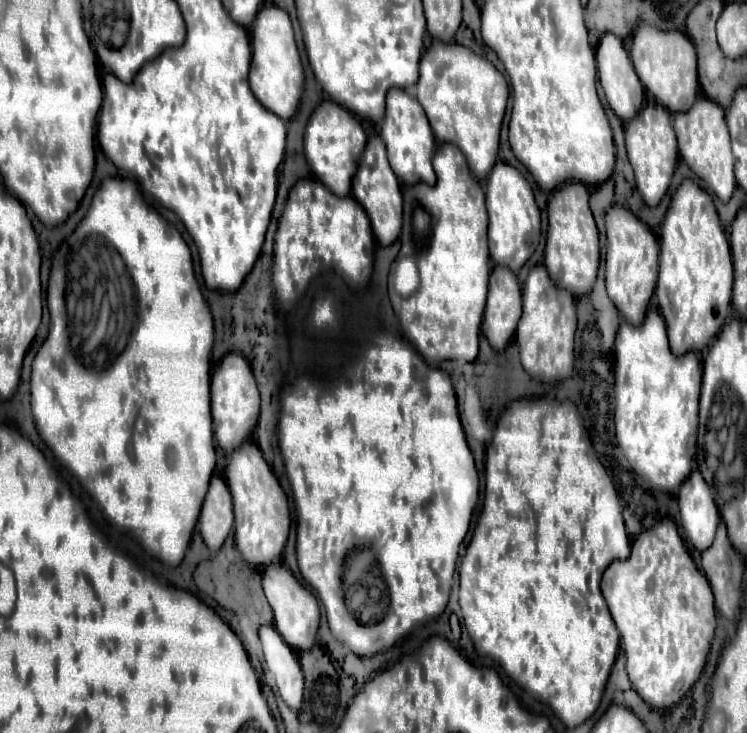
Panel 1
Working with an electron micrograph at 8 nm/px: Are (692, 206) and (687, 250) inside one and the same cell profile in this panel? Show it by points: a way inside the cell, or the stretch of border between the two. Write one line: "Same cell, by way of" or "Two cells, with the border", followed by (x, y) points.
Same cell, by way of (692, 227)

